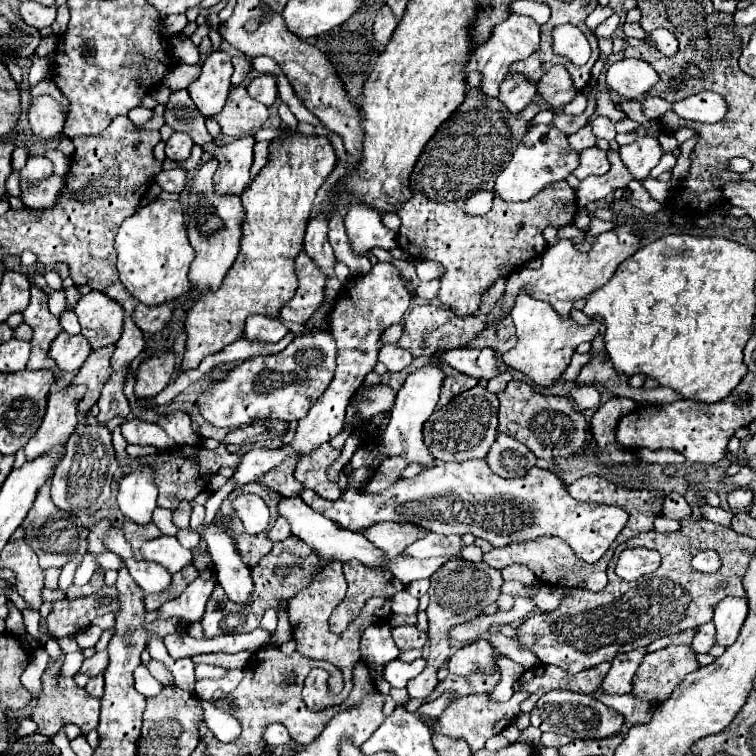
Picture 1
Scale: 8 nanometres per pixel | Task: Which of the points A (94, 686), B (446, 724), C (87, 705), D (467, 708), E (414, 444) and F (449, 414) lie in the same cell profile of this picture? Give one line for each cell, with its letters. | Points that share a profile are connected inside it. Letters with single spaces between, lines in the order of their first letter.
A
B D
C
E
F

